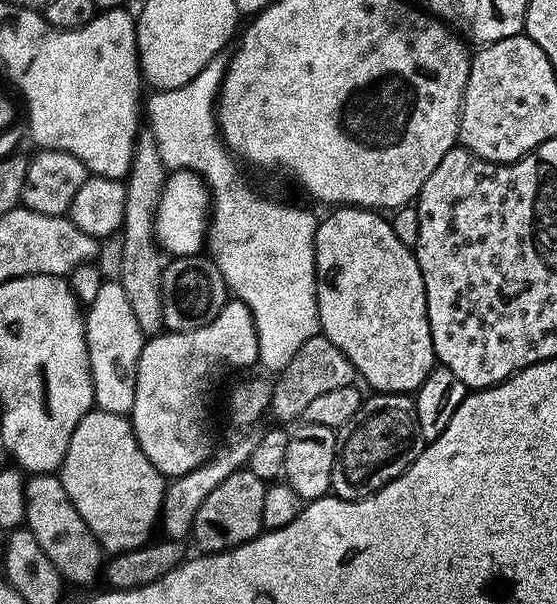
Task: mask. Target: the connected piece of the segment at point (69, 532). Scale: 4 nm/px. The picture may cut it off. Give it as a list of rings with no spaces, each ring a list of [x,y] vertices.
[[[55,473],[33,474],[26,481],[26,516],[24,526],[38,539],[42,552],[50,559],[50,564],[58,568],[65,583],[88,586],[95,578],[99,579],[106,555],[100,549],[100,542],[86,528],[86,520],[78,516],[78,508],[66,496],[66,488]]]

